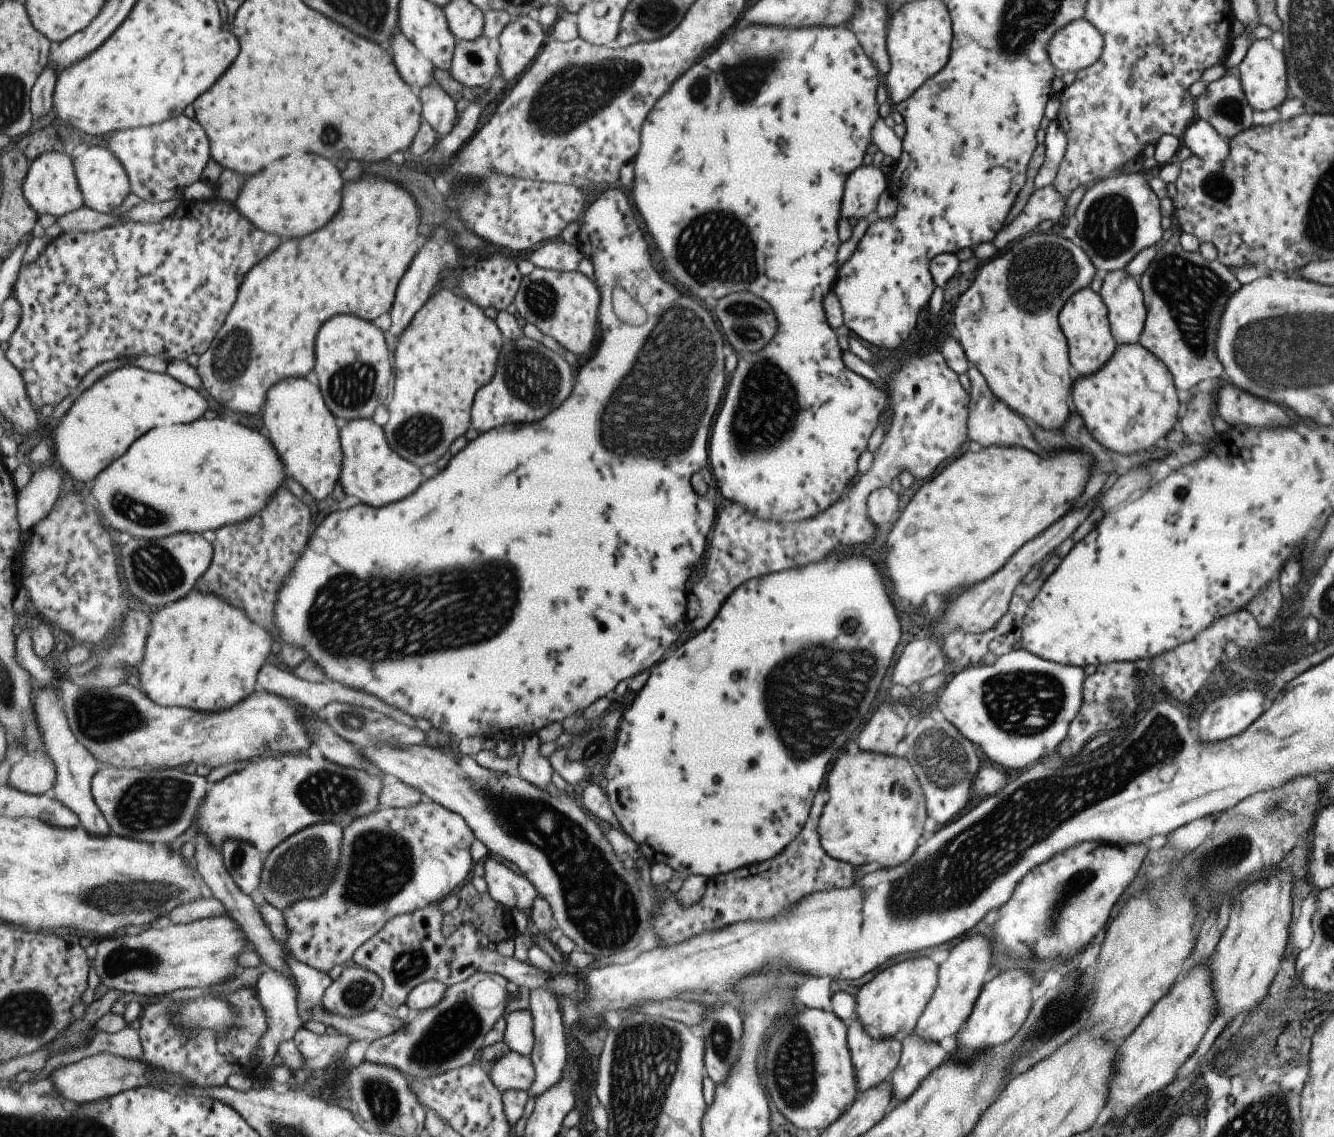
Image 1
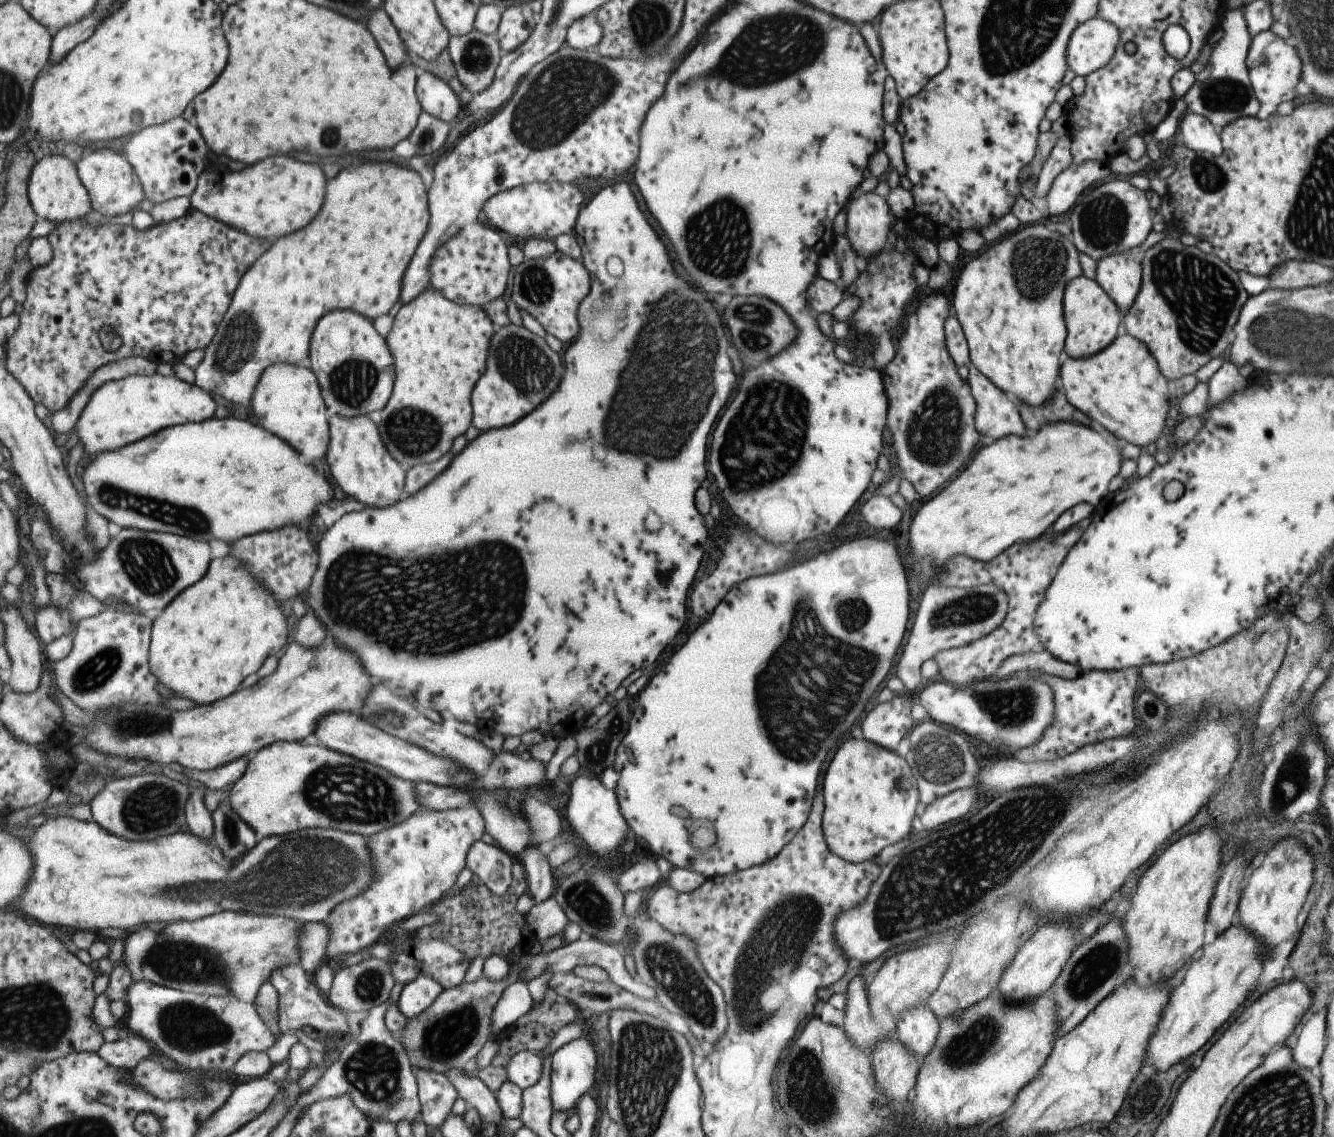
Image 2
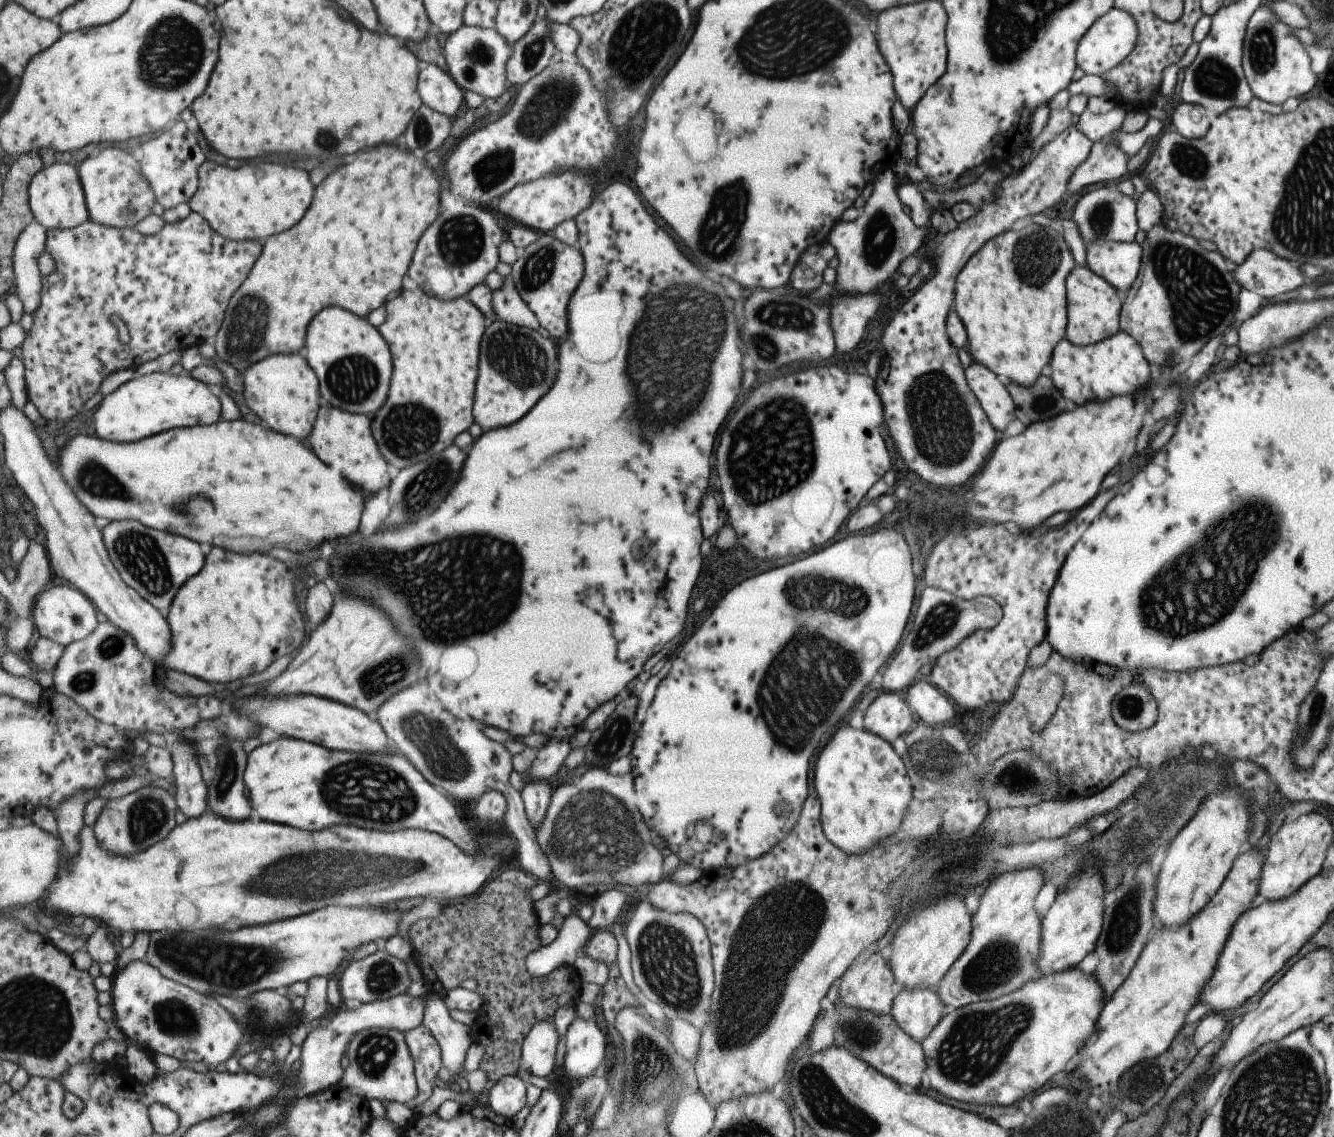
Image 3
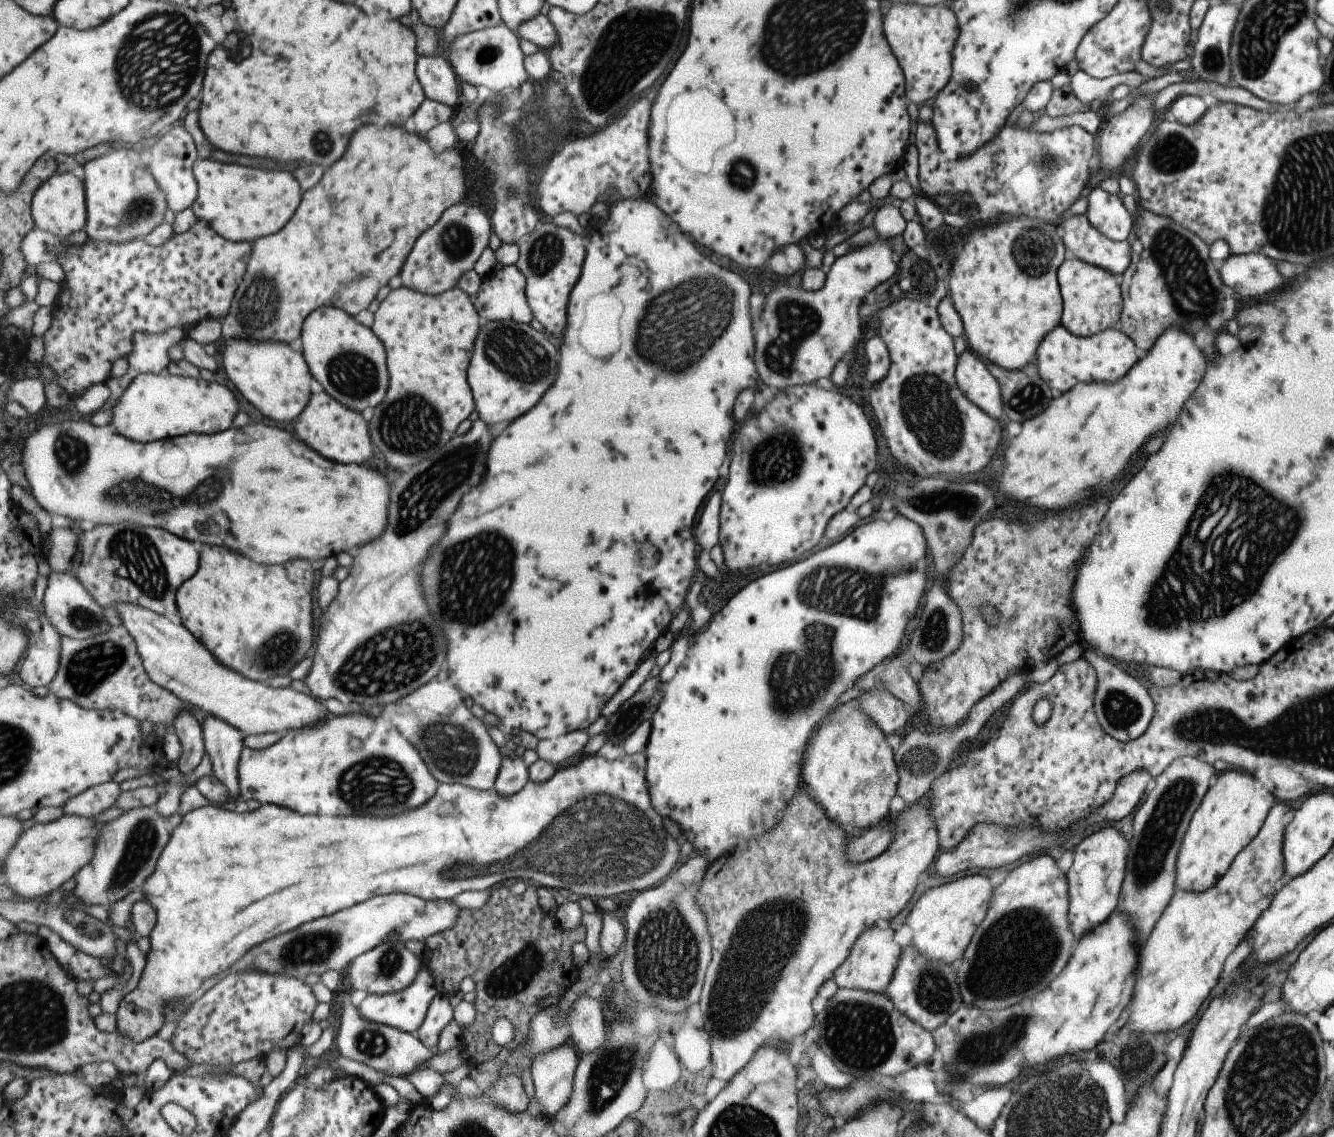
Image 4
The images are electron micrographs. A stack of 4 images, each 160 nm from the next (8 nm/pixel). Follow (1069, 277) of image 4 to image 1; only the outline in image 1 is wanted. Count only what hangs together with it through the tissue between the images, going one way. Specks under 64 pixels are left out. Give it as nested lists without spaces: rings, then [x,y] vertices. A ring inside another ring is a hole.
[[[1087,285],[1076,290],[1061,307],[1059,328],[1063,330],[1068,346],[1068,361],[1074,377],[1095,372],[1115,350],[1116,340],[1110,331],[1106,306],[1098,293]]]

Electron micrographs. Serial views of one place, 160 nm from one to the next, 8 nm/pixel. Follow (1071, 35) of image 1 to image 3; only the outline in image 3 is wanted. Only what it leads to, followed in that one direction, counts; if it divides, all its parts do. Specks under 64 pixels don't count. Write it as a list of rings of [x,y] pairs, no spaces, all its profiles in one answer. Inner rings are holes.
[[[1112,8],[1103,16],[1098,17],[1087,28],[1087,32],[1079,38],[1074,55],[1075,66],[1085,75],[1100,76],[1118,66],[1119,62],[1127,57],[1127,54],[1133,50],[1136,39],[1137,30],[1133,18],[1123,10]]]

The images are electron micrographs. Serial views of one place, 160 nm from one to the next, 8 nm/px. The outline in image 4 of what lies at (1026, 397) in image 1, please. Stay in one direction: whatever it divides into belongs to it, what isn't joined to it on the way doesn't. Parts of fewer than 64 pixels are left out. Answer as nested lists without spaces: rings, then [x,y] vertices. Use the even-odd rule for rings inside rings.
[[[1012,217],[997,224],[978,224],[979,228],[966,234],[965,242],[955,252],[948,270],[947,296],[961,319],[968,350],[1001,368],[1019,370],[1035,358],[1035,348],[1043,334],[1060,324],[1062,298],[1055,272],[1064,260],[1064,246],[1057,228],[1039,219]]]

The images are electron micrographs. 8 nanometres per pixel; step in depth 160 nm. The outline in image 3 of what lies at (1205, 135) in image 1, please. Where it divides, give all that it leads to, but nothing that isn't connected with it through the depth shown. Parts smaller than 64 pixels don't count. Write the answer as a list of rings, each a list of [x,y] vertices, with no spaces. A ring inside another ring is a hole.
[[[1177,103],[1171,112],[1171,129],[1185,139],[1195,140],[1205,136],[1210,124],[1206,110],[1197,104]]]

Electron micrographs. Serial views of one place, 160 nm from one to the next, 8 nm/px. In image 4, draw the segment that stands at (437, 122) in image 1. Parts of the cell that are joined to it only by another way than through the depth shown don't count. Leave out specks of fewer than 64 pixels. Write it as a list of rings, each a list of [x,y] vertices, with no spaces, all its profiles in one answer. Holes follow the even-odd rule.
[[[437,54],[420,56],[417,64],[418,77],[429,99],[455,108],[462,90],[459,78],[450,60]]]

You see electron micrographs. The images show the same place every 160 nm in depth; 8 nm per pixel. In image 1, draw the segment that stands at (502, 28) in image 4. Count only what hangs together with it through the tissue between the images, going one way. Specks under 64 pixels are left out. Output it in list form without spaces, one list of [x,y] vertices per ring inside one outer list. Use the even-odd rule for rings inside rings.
[[[483,34],[476,41],[458,41],[452,64],[453,76],[471,93],[491,84],[501,72],[498,54]]]

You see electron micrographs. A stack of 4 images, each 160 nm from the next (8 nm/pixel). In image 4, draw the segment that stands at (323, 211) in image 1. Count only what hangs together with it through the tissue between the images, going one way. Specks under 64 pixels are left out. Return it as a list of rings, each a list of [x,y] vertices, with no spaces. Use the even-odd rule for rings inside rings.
[[[199,157],[194,164],[198,179],[198,200],[192,210],[198,219],[207,221],[223,238],[253,244],[261,236],[279,232],[303,200],[299,180],[287,170],[261,170],[241,164],[223,164]]]

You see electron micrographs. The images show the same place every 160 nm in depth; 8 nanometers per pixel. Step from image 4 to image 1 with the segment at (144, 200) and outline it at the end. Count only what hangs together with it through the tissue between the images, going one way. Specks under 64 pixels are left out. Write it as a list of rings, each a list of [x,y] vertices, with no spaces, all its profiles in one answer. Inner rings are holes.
[[[94,146],[81,149],[75,154],[74,163],[79,186],[86,198],[85,206],[102,213],[111,213],[127,200],[131,192],[133,193],[131,179],[126,168],[110,148]]]

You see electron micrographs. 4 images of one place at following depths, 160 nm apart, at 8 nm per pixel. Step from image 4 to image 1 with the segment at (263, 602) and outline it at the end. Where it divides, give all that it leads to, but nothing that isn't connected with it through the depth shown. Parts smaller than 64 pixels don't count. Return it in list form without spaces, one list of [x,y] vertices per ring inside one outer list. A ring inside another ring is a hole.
[[[203,591],[189,594],[152,617],[147,652],[136,674],[149,698],[168,707],[223,710],[255,692],[257,674],[271,656],[275,640],[244,610],[220,594]]]

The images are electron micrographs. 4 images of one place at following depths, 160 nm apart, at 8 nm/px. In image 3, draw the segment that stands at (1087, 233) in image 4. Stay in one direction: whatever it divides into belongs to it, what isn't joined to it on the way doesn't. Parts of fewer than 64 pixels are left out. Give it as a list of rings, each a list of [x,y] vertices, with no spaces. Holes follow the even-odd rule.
[[[1139,239],[1125,243],[1109,242],[1109,240],[1107,242],[1089,242],[1085,245],[1086,268],[1099,278],[1103,278],[1122,297],[1136,280],[1142,250]]]

